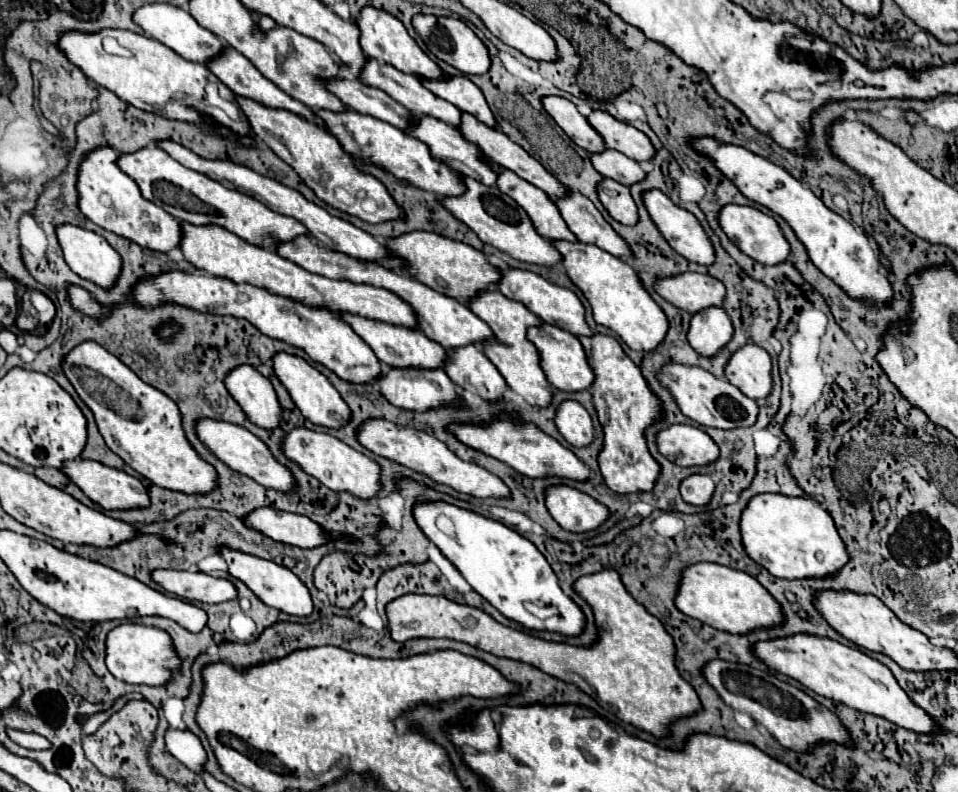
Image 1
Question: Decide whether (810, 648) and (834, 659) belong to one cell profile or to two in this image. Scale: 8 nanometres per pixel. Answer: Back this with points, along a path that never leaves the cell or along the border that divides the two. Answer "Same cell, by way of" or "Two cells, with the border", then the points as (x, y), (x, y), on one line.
Same cell, by way of (824, 654)

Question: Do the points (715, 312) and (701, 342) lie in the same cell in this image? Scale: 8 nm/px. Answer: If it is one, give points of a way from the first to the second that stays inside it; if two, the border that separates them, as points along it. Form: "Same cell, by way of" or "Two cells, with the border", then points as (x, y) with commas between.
Same cell, by way of (715, 329)

